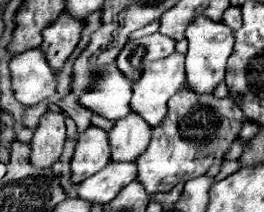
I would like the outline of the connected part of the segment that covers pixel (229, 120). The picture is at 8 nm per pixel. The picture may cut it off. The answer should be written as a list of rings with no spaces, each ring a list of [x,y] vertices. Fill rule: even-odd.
[[[180,89],[168,101],[168,115],[160,127],[154,127],[152,141],[148,149],[136,159],[138,175],[136,181],[142,183],[146,193],[168,193],[178,183],[206,175],[210,165],[224,163],[224,153],[230,149],[232,141],[238,139],[244,115],[234,99],[216,99],[214,95],[198,95],[188,89]]]

